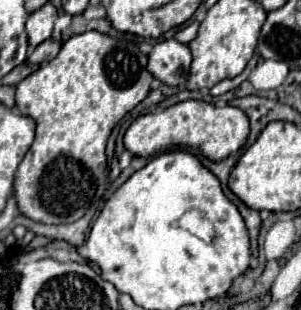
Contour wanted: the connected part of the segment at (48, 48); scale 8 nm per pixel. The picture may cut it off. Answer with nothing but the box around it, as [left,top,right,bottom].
[26,40,60,64]

